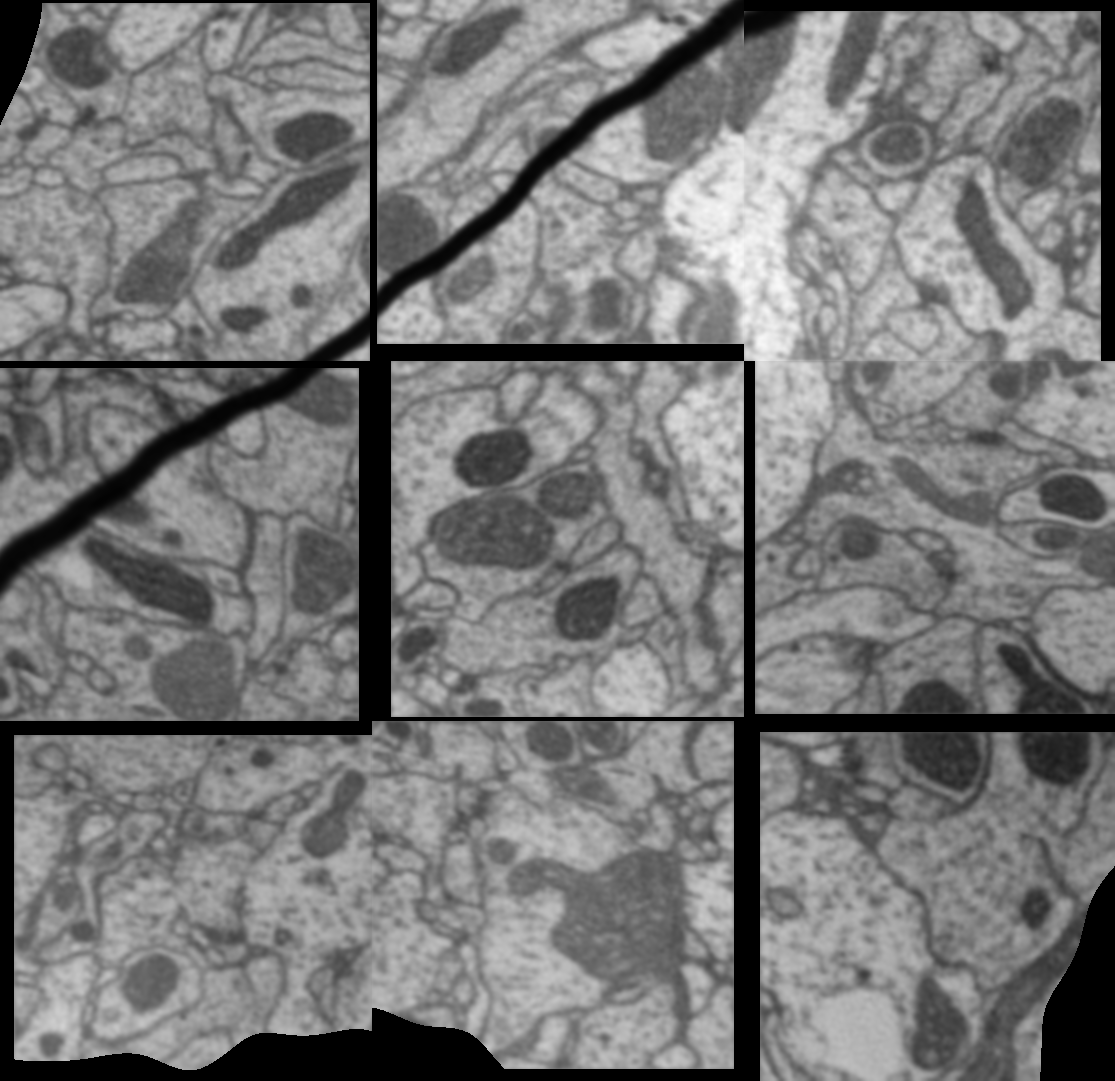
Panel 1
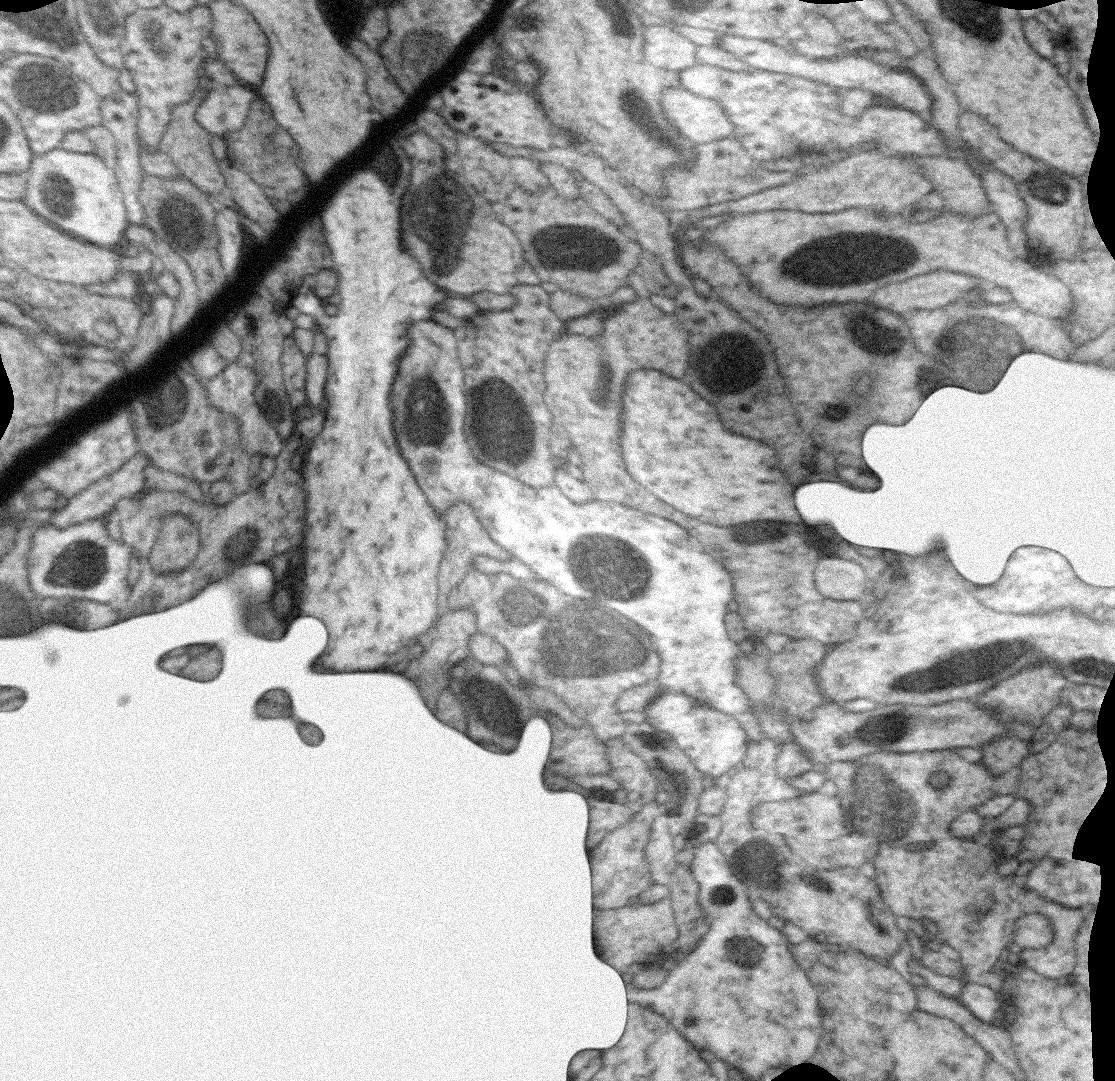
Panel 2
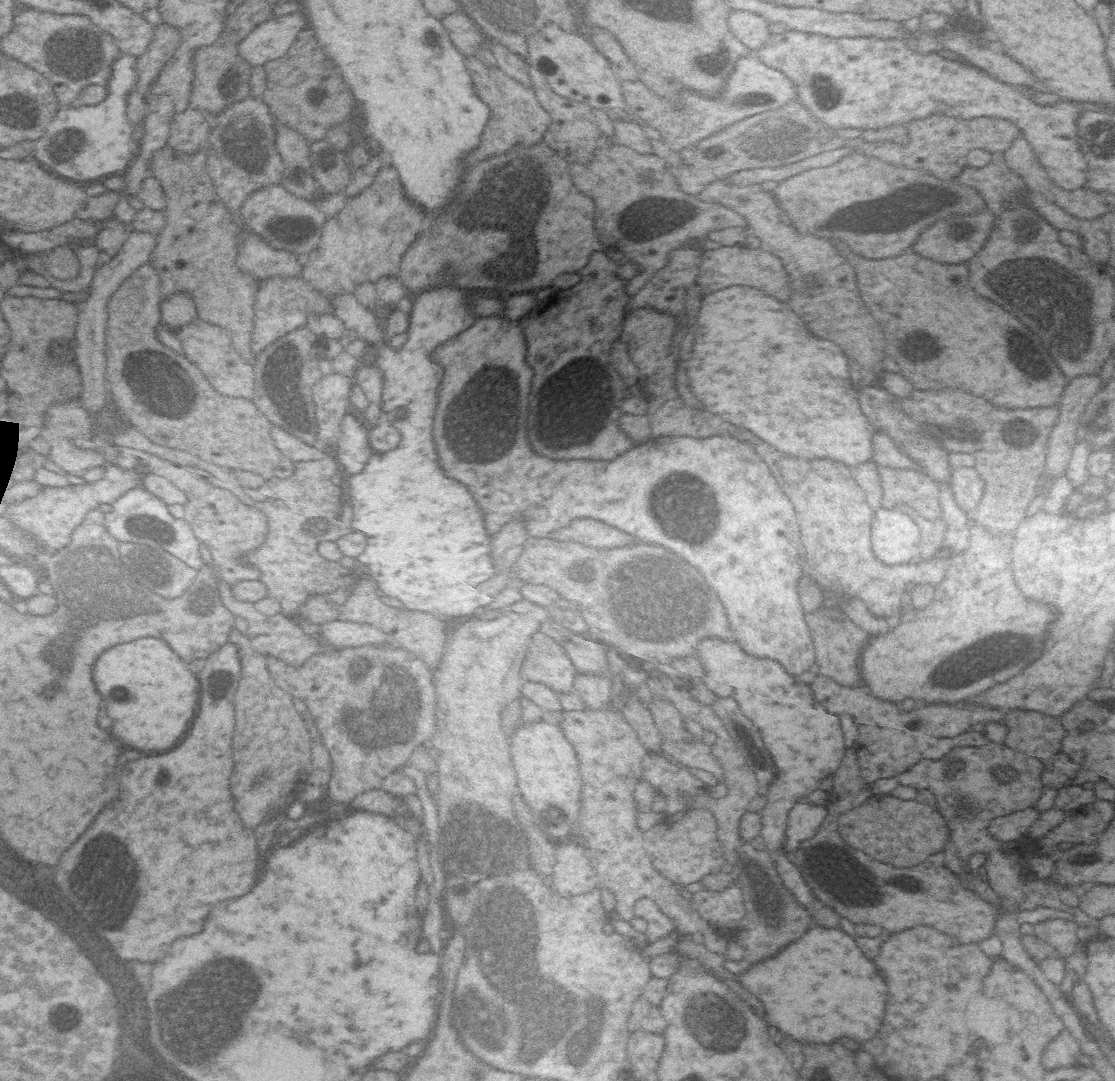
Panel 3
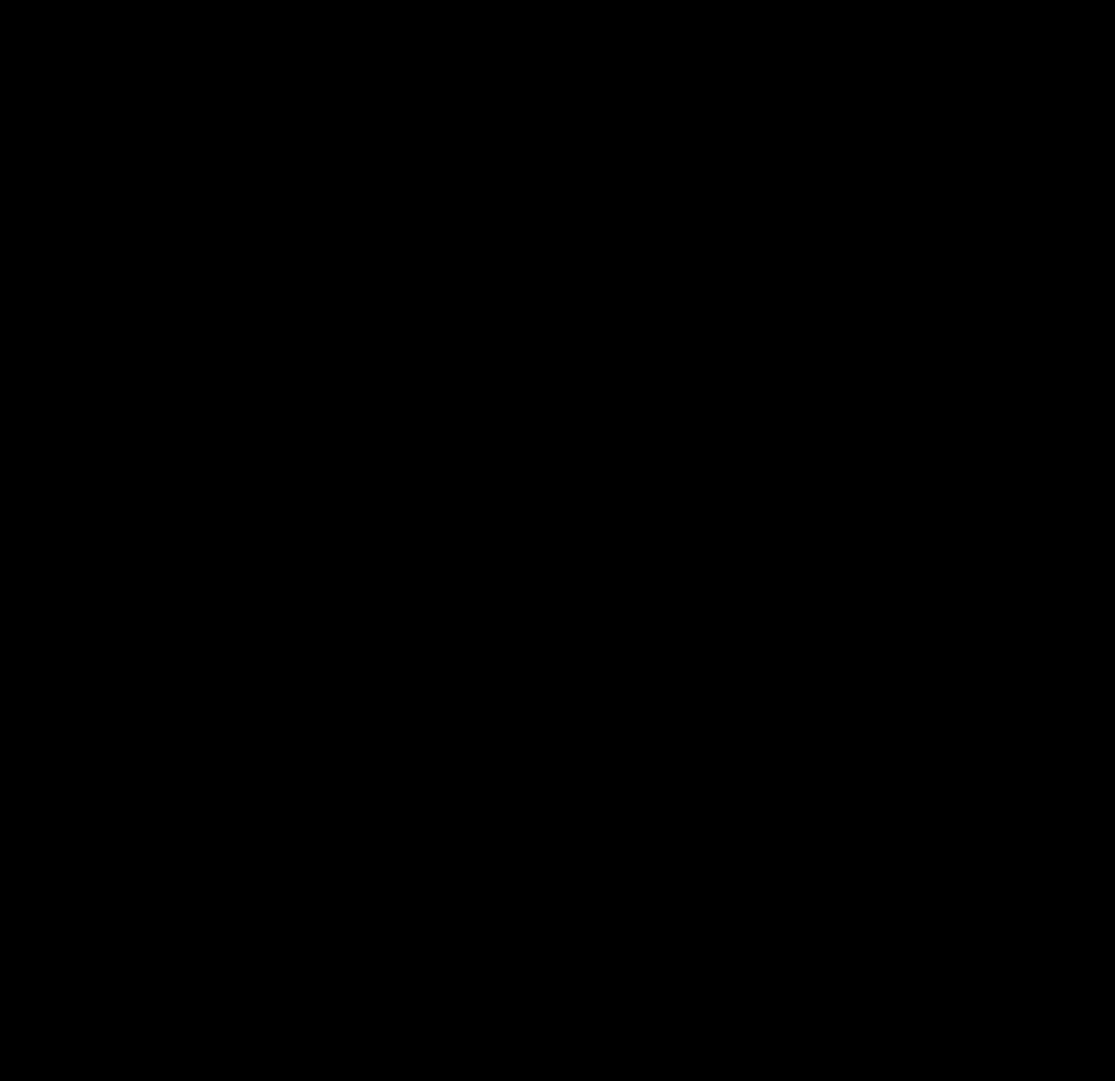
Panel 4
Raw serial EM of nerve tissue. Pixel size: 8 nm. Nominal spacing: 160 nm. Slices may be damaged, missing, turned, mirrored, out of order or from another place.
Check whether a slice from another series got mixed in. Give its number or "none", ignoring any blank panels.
none

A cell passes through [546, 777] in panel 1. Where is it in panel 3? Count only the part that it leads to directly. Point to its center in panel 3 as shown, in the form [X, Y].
[571, 873]

